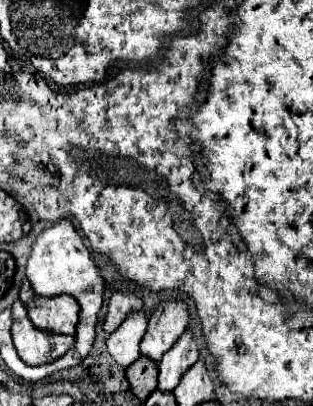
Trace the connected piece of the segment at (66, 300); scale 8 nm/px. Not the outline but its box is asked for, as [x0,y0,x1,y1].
[19,280,79,334]

